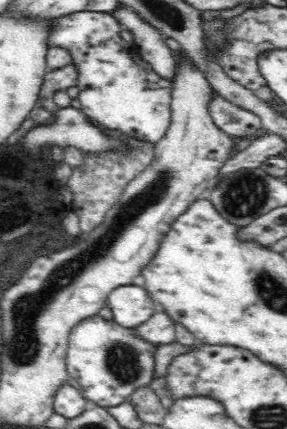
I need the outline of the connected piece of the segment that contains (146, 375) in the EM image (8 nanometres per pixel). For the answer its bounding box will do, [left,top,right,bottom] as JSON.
[67,315,158,406]

